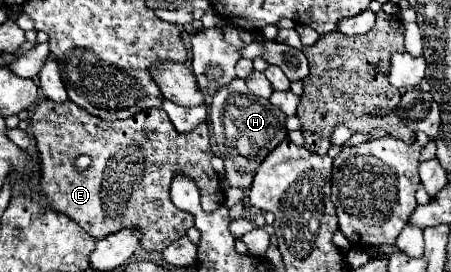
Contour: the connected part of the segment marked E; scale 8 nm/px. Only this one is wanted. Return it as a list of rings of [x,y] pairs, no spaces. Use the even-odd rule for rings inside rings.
[[[47,98],[35,104],[29,122],[41,154],[41,184],[47,200],[57,212],[67,214],[93,238],[129,228],[141,230],[141,246],[157,252],[183,238],[193,226],[193,214],[179,212],[169,198],[171,176],[177,172],[197,182],[201,208],[205,212],[217,210],[225,200],[219,178],[211,166],[213,150],[207,122],[189,134],[177,134],[161,108],[149,108],[127,120],[105,122],[85,114],[85,110],[73,106],[69,100],[55,104]],[[79,154],[91,158],[89,170],[73,170],[75,156]]]

